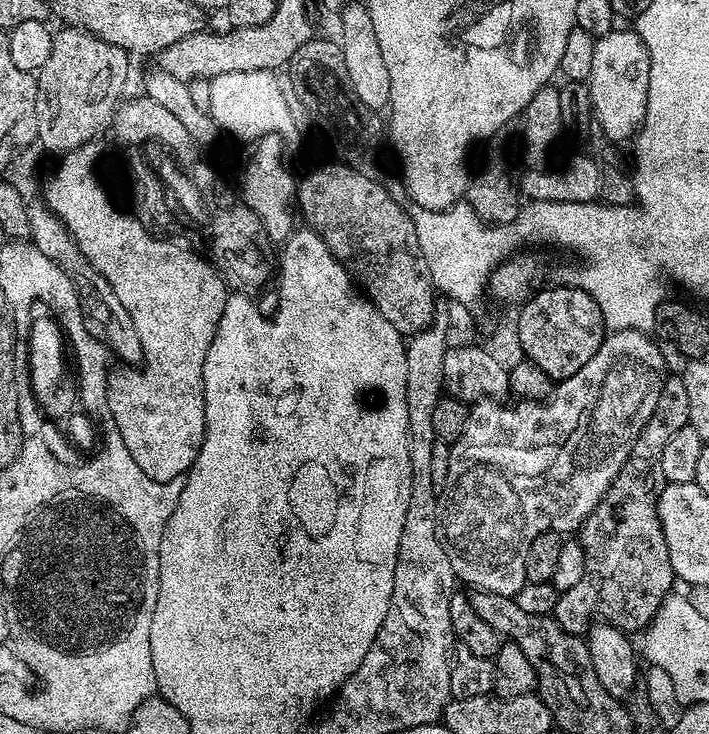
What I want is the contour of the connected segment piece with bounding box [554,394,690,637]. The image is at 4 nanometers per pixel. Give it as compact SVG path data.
M665 394L658 398L654 414L638 434L632 453L626 458L618 478L578 529L586 566L578 586L560 593L554 619L570 634L583 637L594 618L625 634L643 633L658 612L658 606L674 588L670 556L664 531L656 513L656 503L666 483L662 474L662 450L666 442L690 418L690 398Z

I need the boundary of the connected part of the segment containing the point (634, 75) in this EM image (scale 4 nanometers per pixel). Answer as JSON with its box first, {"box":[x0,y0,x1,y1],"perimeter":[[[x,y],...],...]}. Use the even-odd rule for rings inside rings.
{"box":[587,30,650,141],"perimeter":[[[613,30],[597,39],[594,62],[587,81],[595,123],[612,140],[631,141],[640,131],[646,114],[646,98],[650,86],[650,54],[648,47],[634,30]]]}

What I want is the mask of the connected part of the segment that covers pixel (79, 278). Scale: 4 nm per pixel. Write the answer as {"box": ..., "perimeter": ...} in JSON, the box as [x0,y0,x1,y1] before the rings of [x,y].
{"box":[27,199,144,366],"perimeter":[[[38,199],[29,201],[27,217],[30,218],[31,234],[30,242],[46,256],[50,258],[66,275],[76,287],[79,294],[80,305],[85,316],[89,320],[92,330],[109,348],[109,351],[121,359],[121,363],[128,366],[139,365],[144,358],[141,338],[138,336],[137,327],[129,314],[122,300],[118,298],[117,292],[106,278],[99,274],[98,270],[84,252],[78,246],[72,232],[61,222],[52,211],[49,210],[46,202]]]}

